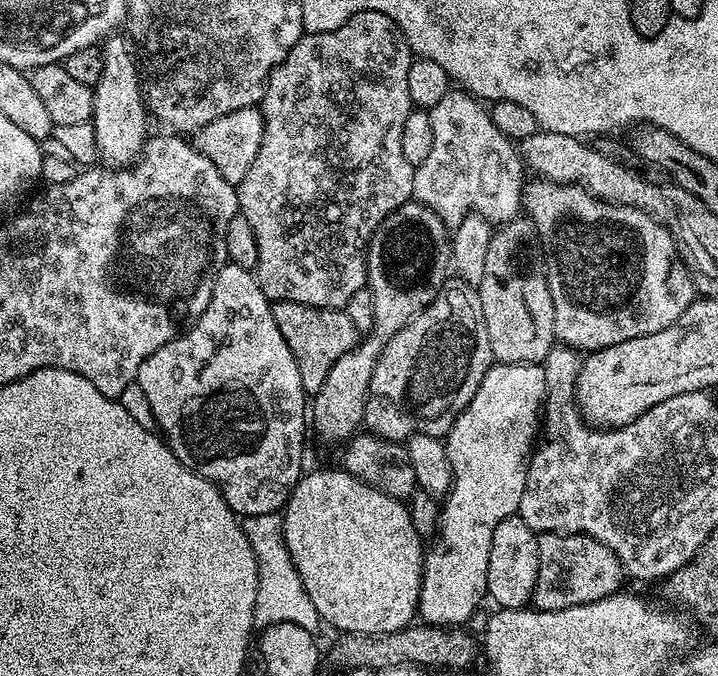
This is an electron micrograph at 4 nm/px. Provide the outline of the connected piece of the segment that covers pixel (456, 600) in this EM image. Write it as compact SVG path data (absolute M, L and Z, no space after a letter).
M493 363L482 378L474 398L470 398L449 429L444 452L448 456L448 467L452 469L452 482L438 512L438 527L431 541L432 549L429 547L424 553L418 605L418 616L423 623L433 626L464 626L475 614L476 607L486 600L490 538L494 538L494 526L498 526L502 518L519 513L522 490L526 490L528 461L542 424L545 390L546 374L540 364Z

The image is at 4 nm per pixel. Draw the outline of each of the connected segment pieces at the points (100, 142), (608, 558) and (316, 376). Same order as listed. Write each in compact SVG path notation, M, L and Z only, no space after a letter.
M105 35L102 40L102 76L98 78L92 94L94 110L90 129L92 128L92 136L96 139L96 152L105 160L101 161L113 169L120 170L135 164L143 152L144 141L150 135L150 116L144 106L144 95L140 93L138 64L130 51L129 41L123 35L116 35Z
M541 532L538 542L538 582L534 582L532 599L533 609L553 612L570 606L582 606L598 602L621 591L620 579L626 573L620 567L620 559L602 542L592 536L579 534L561 534L558 532Z
M278 300L272 304L274 322L278 322L278 330L282 330L282 338L290 346L294 354L294 362L298 362L298 374L302 378L305 393L315 394L326 382L326 374L330 374L330 366L342 358L358 342L358 333L354 322L350 322L347 311L338 308L312 308L309 304L299 304L289 300Z

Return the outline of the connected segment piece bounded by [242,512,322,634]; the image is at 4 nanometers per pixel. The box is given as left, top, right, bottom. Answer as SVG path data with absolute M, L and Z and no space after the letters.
M280 512L254 514L243 517L242 523L258 566L258 598L254 598L253 629L263 630L275 624L290 623L313 634L319 633L319 628L322 628L320 615L318 610L314 610L314 602L310 602L310 594L306 594L306 586L302 586L302 578L286 550L283 515Z

